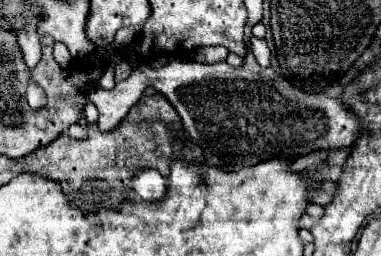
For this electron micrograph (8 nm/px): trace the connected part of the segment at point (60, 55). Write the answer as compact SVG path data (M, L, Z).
M55 43L53 57L55 57L55 61L57 61L61 67L69 67L69 63L71 63L71 55L69 55L67 47L63 47L63 43Z

